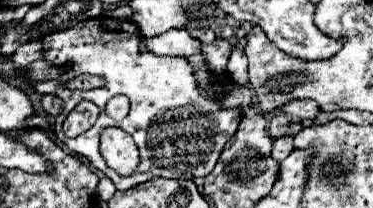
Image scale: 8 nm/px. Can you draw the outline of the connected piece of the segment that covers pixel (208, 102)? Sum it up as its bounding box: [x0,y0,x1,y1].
[33,19,241,191]

